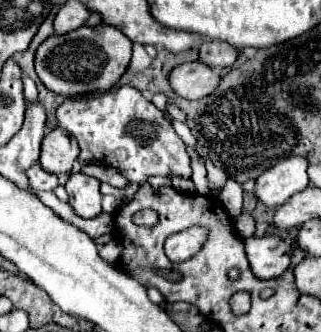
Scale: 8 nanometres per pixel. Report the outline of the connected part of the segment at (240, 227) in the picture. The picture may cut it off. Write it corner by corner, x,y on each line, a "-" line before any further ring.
249,213
237,215
237,217
233,219
233,223
235,223
235,227
237,227
237,231
239,231
239,235
241,235
243,239
247,239
249,235
255,233
255,221
253,221
253,217
251,217

